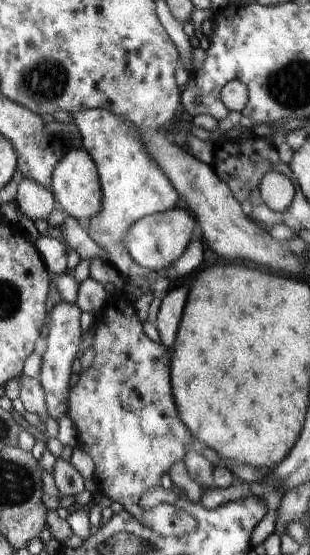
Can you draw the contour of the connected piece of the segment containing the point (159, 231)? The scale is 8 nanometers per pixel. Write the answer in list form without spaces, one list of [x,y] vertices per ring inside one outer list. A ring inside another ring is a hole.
[[[177,207],[170,211],[152,214],[131,225],[129,232],[125,233],[123,246],[140,267],[158,272],[168,265],[172,265],[185,252],[194,235],[192,230],[194,225],[196,225],[194,215],[190,211]]]

